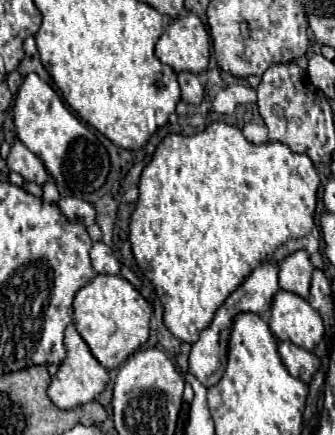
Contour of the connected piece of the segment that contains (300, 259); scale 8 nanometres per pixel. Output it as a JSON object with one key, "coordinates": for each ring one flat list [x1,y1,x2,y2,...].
{"coordinates":[[304,250,294,252,280,264,280,276,278,284,282,290,294,292,302,298,308,298,310,292,310,280,312,280,314,266,310,264,310,258]]}

